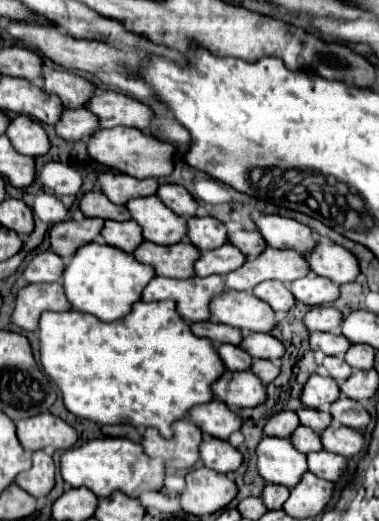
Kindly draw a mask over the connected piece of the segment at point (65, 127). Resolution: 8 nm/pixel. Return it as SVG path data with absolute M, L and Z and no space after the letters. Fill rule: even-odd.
M65 108L59 114L59 120L55 124L55 132L57 136L61 136L63 140L69 142L77 142L77 140L85 140L89 138L93 132L97 130L97 118L85 108Z

